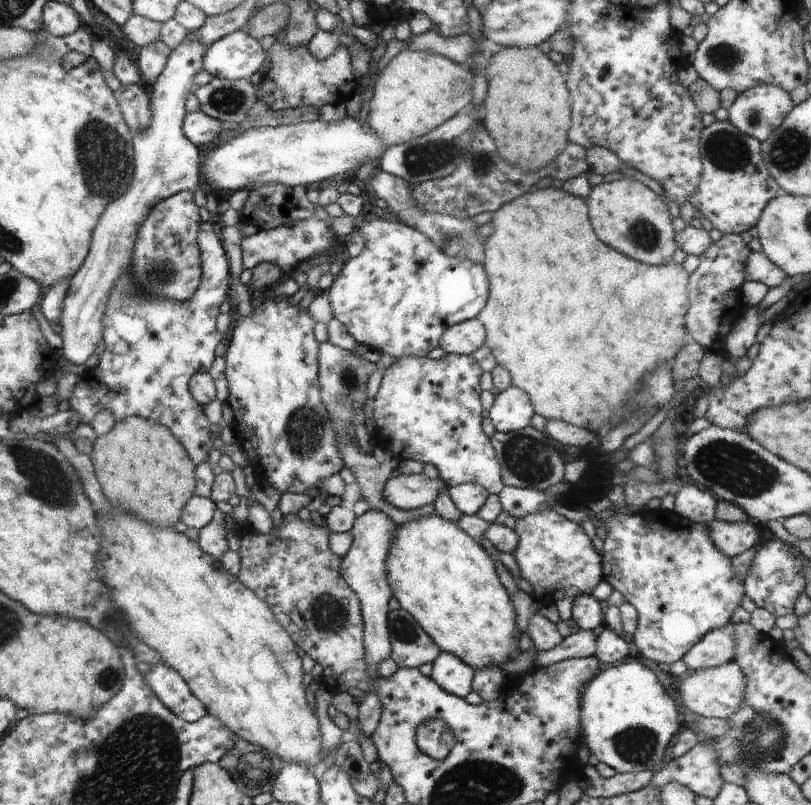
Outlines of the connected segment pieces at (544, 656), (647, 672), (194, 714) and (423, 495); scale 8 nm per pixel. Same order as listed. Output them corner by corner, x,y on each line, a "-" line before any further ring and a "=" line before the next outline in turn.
579,629
564,637
562,642
549,651
538,651
534,665
545,667
564,659
589,657
596,652
598,631
=
628,658
620,664
602,666
600,672
588,682
582,692
580,720
584,741
591,754
600,762
614,768
617,773
660,770
669,758
669,747
684,726
681,719
674,699
661,685
657,674
633,658
=
162,662
150,666
152,670
144,675
147,683
161,703
177,717
193,723
208,712
176,670
162,666
=
424,473
390,477
384,485
384,500
396,509
410,510
430,504
445,484
438,477
430,479

